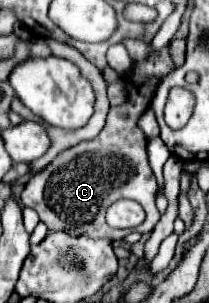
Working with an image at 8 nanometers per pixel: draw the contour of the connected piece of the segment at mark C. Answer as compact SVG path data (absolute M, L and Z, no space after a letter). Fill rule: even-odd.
M133 39L123 41L123 45L135 61L133 71L127 75L129 101L111 107L107 123L95 139L63 151L51 161L51 165L35 173L21 193L21 203L39 213L39 219L47 225L49 233L65 231L71 233L71 237L111 237L111 241L119 241L129 235L129 231L111 229L105 223L107 207L119 199L133 199L145 209L145 221L139 225L139 233L151 233L159 221L153 201L153 171L145 149L147 139L137 127L137 119L149 107L161 77L173 69L173 61L169 57L169 47L153 51L149 43Z

